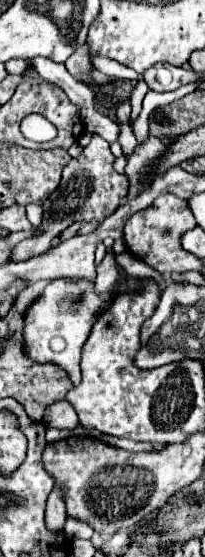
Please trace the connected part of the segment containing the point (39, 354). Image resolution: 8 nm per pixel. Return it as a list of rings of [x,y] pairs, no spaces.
[[[121,278],[117,280],[105,294],[95,292],[95,284],[91,280],[53,280],[45,286],[43,294],[27,308],[23,322],[23,344],[25,352],[33,362],[51,362],[69,372],[74,386],[79,385],[81,370],[81,348],[95,324],[95,316],[105,312],[111,300],[121,292],[135,292],[143,288],[143,280],[139,278]]]

